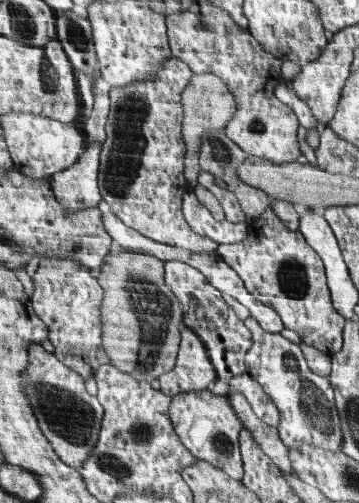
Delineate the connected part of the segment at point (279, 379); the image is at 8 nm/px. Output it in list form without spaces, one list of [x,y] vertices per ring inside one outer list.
[[[252,316],[244,323],[250,328],[254,340],[254,345],[246,353],[247,371],[264,386],[280,409],[282,419],[278,431],[283,443],[290,450],[291,447],[299,449],[304,445],[315,445],[330,452],[342,452],[342,419],[330,378],[314,373],[305,358],[301,343],[293,343],[280,333],[270,333]]]

